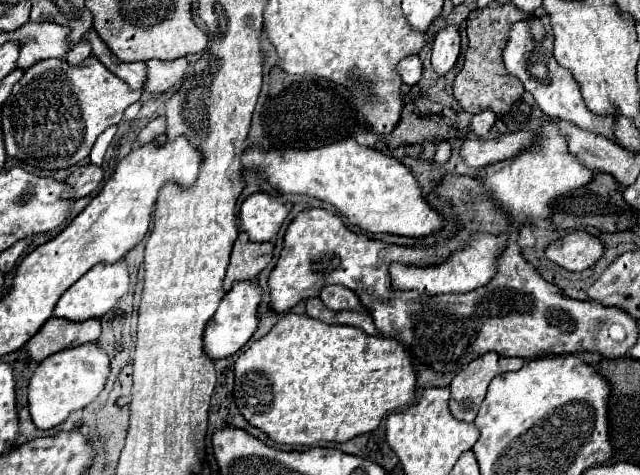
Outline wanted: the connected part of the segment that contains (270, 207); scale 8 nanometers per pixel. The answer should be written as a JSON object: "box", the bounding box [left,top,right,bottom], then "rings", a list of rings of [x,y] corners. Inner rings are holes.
{"box":[239,191,291,241],"rings":[[[265,191],[249,195],[239,209],[239,227],[249,235],[249,241],[271,241],[283,225],[291,203]]]}

